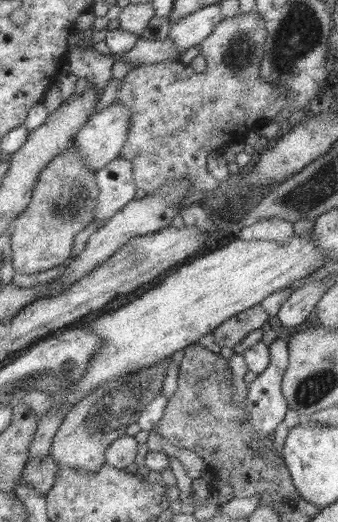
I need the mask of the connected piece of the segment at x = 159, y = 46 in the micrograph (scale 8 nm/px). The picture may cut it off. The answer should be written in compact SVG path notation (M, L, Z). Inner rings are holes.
M138 37L134 46L122 55L126 64L146 65L159 63L165 60L180 60L182 52L176 52L170 38L163 40L148 40Z

